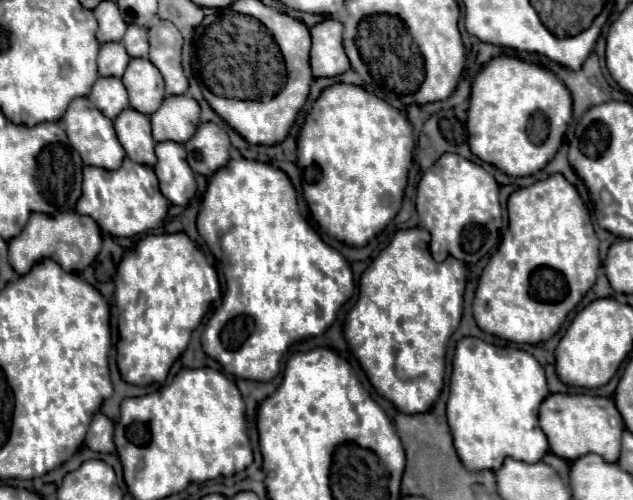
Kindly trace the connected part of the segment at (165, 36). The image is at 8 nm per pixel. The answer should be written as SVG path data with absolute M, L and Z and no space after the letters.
M158 20L150 32L150 62L162 72L168 94L184 94L188 78L182 70L182 34L168 20Z

